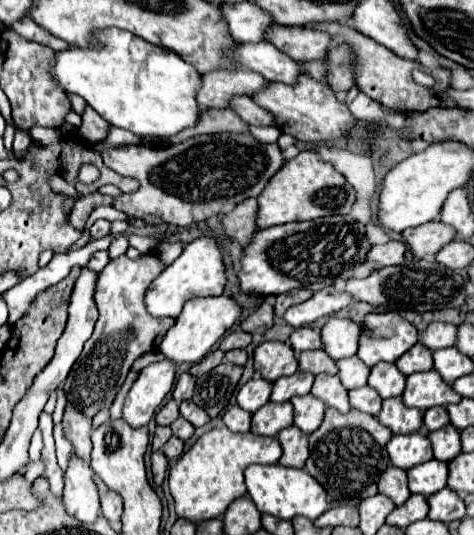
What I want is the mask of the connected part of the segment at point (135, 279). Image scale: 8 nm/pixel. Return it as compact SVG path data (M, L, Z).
M156 252L142 254L136 260L128 256L118 256L108 262L108 266L98 272L96 284L96 306L100 318L96 322L92 338L84 344L80 360L72 366L68 380L64 380L64 394L74 408L80 408L88 418L94 418L104 406L110 406L120 392L130 366L136 358L158 348L164 332L174 324L172 318L152 318L144 308L144 292L150 282L164 270L164 264Z

